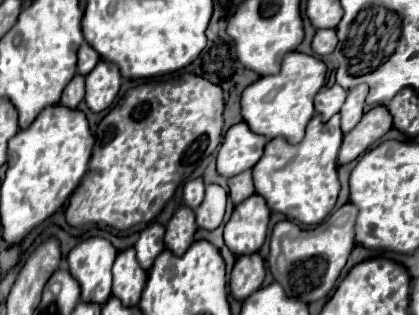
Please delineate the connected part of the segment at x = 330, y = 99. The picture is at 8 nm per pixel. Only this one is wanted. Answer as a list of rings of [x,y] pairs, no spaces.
[[[325,84],[319,90],[319,96],[315,96],[315,112],[321,114],[323,120],[329,120],[335,112],[341,110],[343,100],[345,100],[345,90],[339,88],[339,84]]]

